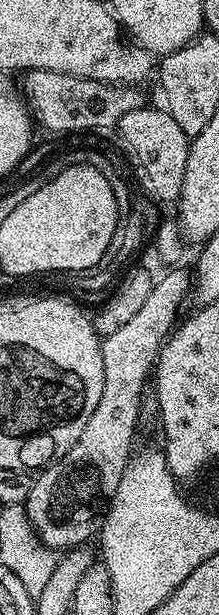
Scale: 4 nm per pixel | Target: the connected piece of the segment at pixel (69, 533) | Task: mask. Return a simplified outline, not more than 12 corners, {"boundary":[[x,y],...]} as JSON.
{"boundary":[[174,267],[101,338],[104,391],[24,506],[43,546],[85,546],[120,487],[158,353],[192,293]]}

